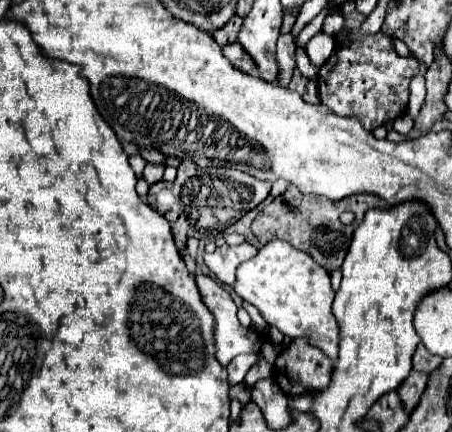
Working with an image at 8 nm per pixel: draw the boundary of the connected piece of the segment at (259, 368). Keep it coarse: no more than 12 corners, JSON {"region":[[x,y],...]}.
{"region":[[258,361],[247,372],[244,382],[253,386],[259,378],[273,376],[273,366]]}

